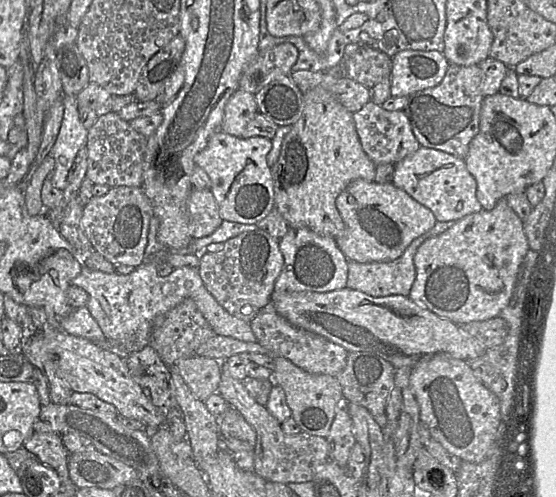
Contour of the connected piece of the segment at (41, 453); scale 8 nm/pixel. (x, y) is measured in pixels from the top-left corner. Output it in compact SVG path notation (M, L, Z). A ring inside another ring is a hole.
M34 432L23 445L25 449L33 453L39 462L57 471L62 465L67 463L69 453L62 443L62 435L54 432Z

